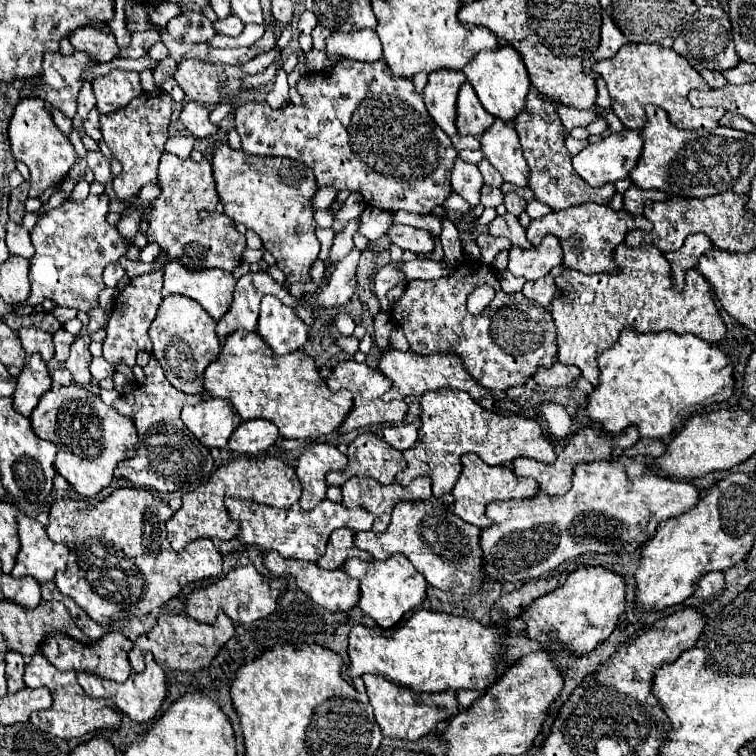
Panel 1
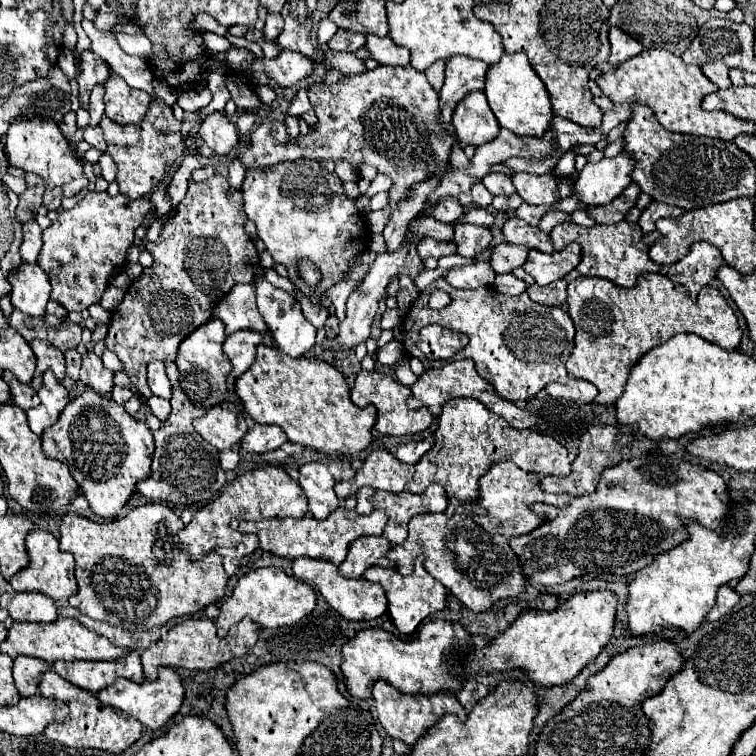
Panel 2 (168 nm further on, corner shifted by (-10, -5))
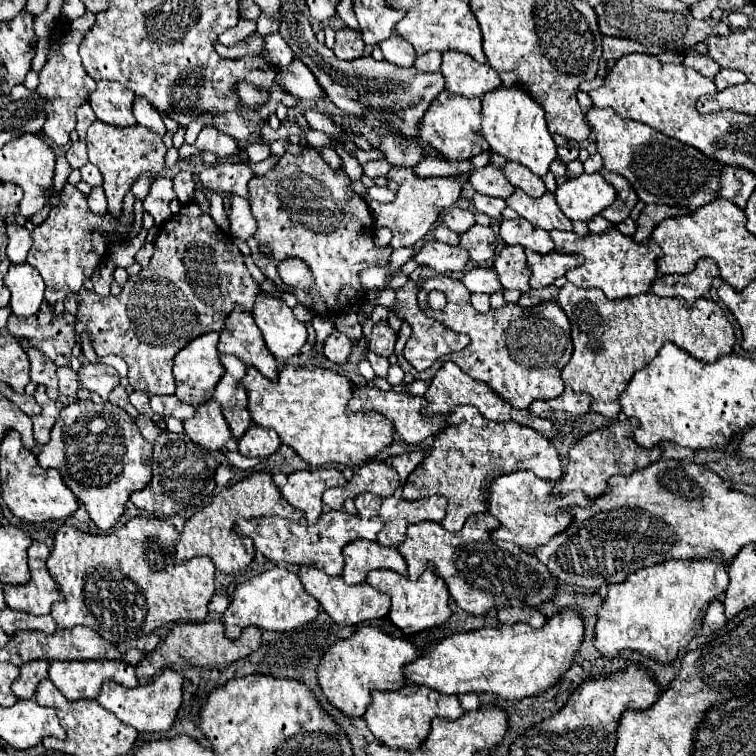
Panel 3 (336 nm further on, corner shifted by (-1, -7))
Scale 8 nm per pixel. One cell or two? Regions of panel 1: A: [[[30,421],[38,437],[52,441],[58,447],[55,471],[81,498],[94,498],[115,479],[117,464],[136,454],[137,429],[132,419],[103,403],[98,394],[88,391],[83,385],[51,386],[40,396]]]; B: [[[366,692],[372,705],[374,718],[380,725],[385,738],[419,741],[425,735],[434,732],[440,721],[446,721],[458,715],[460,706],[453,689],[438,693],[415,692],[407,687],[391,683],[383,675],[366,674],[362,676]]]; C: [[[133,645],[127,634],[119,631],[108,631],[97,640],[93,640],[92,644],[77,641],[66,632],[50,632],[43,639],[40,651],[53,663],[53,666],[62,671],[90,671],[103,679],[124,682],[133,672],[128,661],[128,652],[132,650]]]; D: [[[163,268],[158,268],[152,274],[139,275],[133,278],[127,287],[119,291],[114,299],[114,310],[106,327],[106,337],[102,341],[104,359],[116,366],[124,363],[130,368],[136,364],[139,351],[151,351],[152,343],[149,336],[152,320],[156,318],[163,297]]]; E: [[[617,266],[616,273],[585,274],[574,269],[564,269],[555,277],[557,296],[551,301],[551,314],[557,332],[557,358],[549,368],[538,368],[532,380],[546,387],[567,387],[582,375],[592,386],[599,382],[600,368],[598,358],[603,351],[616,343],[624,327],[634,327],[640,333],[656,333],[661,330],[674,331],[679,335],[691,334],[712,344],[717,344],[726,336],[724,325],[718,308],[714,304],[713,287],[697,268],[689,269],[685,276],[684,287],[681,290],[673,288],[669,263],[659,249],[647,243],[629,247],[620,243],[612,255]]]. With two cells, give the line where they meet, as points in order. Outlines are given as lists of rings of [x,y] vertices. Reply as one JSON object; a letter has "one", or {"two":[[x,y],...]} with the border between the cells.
{"A":"one","B":"one","C":"one","D":"one","E":{"two":[[556,358],[559,362],[573,364],[581,374]]}}

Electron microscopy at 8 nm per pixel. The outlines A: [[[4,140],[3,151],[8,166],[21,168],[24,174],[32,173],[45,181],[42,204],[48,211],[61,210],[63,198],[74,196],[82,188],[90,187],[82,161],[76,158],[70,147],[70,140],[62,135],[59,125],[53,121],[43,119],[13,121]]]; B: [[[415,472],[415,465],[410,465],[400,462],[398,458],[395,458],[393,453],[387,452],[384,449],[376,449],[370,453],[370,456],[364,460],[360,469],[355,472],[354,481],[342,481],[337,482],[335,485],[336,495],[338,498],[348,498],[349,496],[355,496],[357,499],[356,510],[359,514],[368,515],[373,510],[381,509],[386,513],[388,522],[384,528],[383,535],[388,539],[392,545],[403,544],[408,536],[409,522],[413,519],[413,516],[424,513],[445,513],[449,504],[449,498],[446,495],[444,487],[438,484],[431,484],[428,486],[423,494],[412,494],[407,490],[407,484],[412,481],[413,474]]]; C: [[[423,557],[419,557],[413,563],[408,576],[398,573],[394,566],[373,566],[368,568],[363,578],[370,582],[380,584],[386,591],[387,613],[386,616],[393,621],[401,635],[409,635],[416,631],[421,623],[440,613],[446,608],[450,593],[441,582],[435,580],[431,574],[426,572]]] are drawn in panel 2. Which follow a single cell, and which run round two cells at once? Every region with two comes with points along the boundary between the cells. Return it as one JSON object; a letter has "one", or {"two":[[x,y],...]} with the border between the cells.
{"A":"one","B":{"two":[[406,489],[393,492],[365,485],[353,495]]},"C":"one"}

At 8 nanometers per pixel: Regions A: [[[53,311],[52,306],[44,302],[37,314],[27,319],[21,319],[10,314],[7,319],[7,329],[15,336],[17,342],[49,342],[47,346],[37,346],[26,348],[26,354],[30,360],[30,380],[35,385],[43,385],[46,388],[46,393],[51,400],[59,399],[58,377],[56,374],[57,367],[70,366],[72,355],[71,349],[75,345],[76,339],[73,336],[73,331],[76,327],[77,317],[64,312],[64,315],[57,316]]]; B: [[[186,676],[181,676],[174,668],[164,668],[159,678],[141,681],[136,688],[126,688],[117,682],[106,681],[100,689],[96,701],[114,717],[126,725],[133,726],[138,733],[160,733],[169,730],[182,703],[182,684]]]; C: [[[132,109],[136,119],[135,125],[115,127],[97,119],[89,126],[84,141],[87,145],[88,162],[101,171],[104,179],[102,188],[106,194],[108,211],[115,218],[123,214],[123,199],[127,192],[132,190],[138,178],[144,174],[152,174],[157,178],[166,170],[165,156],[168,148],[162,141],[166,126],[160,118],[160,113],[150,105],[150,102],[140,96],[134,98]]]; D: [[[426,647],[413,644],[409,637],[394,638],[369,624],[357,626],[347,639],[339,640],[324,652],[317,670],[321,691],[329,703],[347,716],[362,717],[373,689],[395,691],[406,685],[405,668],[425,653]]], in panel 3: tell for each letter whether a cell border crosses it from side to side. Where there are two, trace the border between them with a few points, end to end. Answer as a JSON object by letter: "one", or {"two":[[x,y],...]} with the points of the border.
{"A":{"two":[[37,347],[47,357],[58,366]]},"B":"one","C":{"two":[[136,123],[138,122],[161,135]]},"D":"one"}

